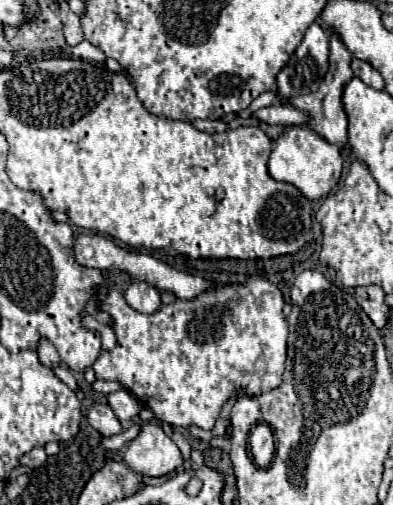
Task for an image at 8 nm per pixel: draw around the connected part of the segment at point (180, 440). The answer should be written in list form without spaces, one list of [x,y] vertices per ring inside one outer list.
[[[176,430],[176,432],[172,434],[172,440],[174,440],[174,442],[176,442],[176,446],[180,448],[183,458],[188,460],[188,458],[190,458],[190,442],[188,438],[186,438],[186,436],[184,436],[180,430]]]

